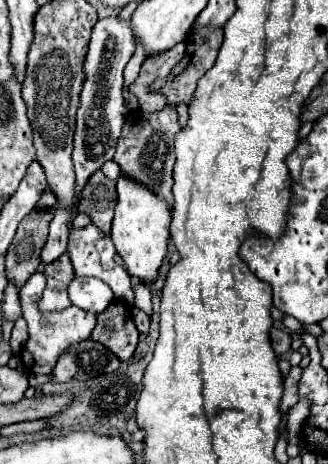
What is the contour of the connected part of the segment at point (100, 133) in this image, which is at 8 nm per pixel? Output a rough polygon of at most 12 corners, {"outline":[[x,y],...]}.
{"outline":[[98,20],[84,58],[76,192],[116,152],[124,126],[128,22]]}

